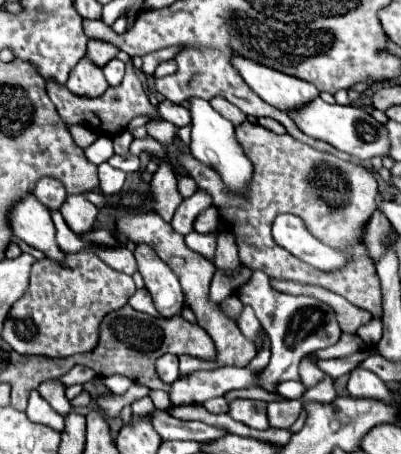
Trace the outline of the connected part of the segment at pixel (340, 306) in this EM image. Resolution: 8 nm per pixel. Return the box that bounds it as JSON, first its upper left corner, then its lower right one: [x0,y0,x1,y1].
[281,280,373,334]

